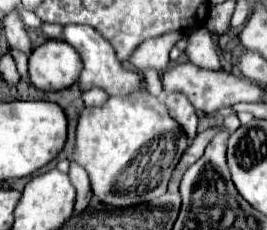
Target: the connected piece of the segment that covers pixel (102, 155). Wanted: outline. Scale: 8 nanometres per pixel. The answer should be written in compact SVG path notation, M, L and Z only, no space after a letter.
M137 90L127 96L109 96L103 106L83 108L77 124L75 162L89 172L97 200L125 208L163 196L171 172L189 144L181 124L169 116L165 102Z

